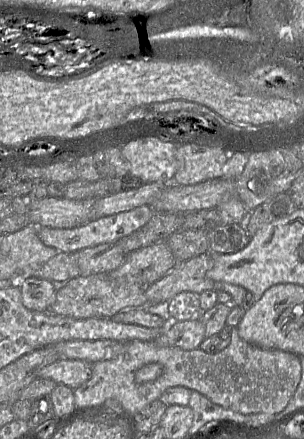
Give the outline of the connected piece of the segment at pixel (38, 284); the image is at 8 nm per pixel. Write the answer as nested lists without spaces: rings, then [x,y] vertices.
[[[29,277],[21,282],[21,300],[23,305],[33,311],[49,311],[55,301],[56,286],[50,280]]]

